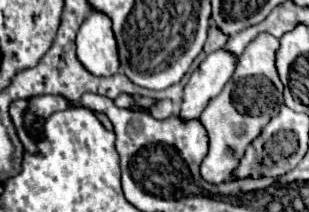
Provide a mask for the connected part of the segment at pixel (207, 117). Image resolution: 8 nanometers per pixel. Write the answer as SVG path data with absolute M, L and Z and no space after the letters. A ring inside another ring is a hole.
M260 32L240 56L236 56L236 70L224 90L212 98L200 116L200 124L208 134L208 154L200 164L200 176L210 184L222 184L228 174L236 168L236 162L244 156L244 146L260 134L262 126L268 124L272 116L278 114L282 100L282 82L276 74L274 56L276 56L278 38L268 32Z

